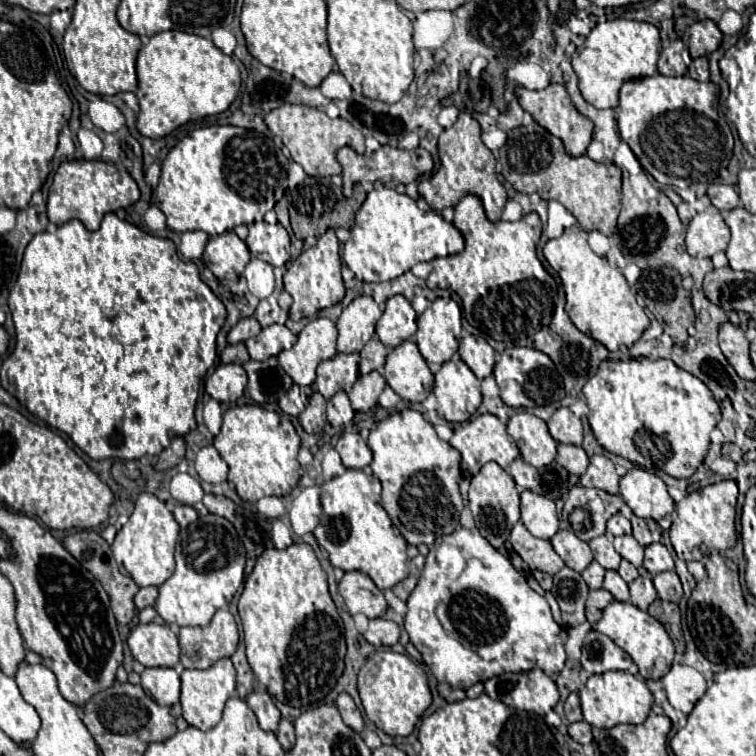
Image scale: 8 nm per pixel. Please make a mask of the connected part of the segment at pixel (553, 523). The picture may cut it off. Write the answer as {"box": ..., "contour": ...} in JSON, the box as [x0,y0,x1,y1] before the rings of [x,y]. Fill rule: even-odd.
{"box":[521,491,559,539],"contour":[[[523,491],[521,493],[521,523],[527,531],[539,539],[551,539],[559,531],[559,519],[555,503],[543,495]]]}

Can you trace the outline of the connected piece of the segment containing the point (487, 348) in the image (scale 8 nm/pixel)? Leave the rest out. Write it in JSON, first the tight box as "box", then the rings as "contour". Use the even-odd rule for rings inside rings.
{"box":[459,335,495,379],"contour":[[[465,335],[459,341],[459,355],[467,363],[467,367],[477,375],[477,379],[485,379],[493,373],[495,351],[483,337]]]}

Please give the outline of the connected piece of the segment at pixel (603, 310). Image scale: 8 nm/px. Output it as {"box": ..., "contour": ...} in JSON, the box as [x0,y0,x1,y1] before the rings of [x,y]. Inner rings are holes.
{"box":[543,225,649,351],"contour":[[[577,225],[569,227],[561,237],[549,239],[543,247],[543,255],[561,277],[567,293],[565,311],[581,333],[597,339],[609,351],[619,351],[621,347],[631,347],[639,341],[649,325],[649,317],[635,301],[635,293],[627,285],[625,277],[617,271],[617,267],[609,265],[605,257],[599,257],[589,247],[585,233]]]}

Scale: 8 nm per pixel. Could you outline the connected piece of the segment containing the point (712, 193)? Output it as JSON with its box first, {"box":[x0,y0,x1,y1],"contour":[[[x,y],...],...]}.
{"box":[707,185,741,211],"contour":[[[709,185],[707,195],[709,195],[711,203],[713,203],[719,211],[735,209],[735,207],[739,207],[739,203],[741,203],[735,187],[731,187],[731,185]]]}

